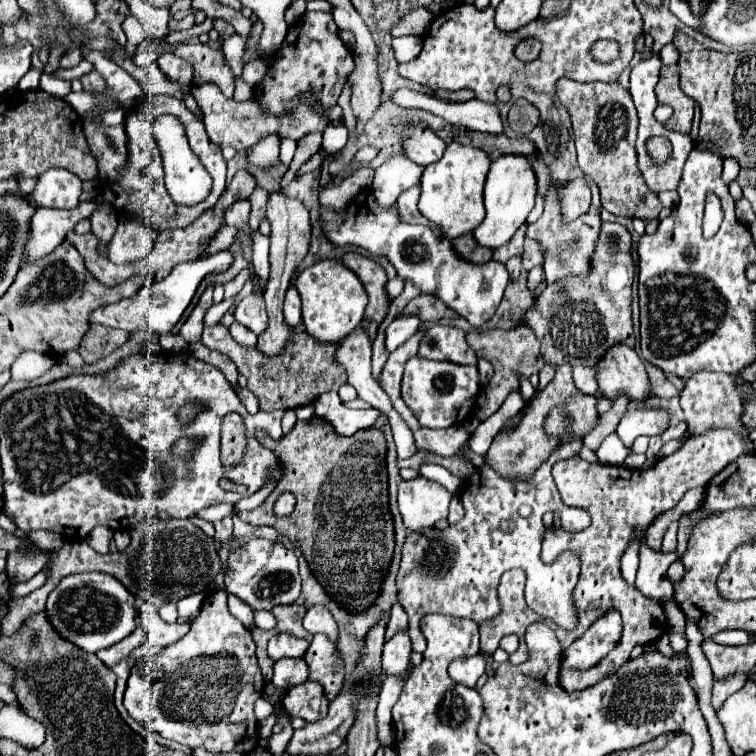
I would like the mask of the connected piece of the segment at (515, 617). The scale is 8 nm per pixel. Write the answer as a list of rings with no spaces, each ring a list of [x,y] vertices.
[[[507,571],[503,577],[501,577],[501,585],[499,585],[499,603],[501,603],[501,613],[489,621],[485,621],[483,625],[479,625],[480,633],[480,651],[484,654],[493,655],[493,653],[499,647],[499,643],[502,637],[507,634],[515,634],[519,637],[519,649],[509,657],[511,663],[519,665],[519,663],[525,663],[529,661],[529,649],[527,649],[527,643],[525,643],[525,631],[531,623],[535,621],[541,621],[539,615],[535,615],[527,603],[525,603],[525,597],[523,597],[523,585],[525,585],[525,577],[523,577],[523,571]]]

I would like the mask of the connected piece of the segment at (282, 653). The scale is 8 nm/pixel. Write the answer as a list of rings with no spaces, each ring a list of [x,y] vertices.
[[[277,633],[269,641],[269,657],[273,661],[281,657],[303,657],[309,647],[307,639],[297,639],[289,633]]]

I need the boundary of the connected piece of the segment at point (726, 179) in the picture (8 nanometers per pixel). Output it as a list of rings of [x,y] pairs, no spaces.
[[[731,157],[725,159],[725,161],[723,161],[723,173],[721,173],[723,183],[725,183],[725,185],[731,185],[731,183],[737,179],[737,175],[739,175],[739,165],[737,165],[737,161],[733,161]]]

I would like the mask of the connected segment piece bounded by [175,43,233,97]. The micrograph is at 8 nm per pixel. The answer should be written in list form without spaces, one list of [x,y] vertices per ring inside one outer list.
[[[183,43],[175,47],[175,53],[193,63],[193,85],[215,81],[227,97],[233,97],[233,71],[221,49],[213,49],[203,43]]]

